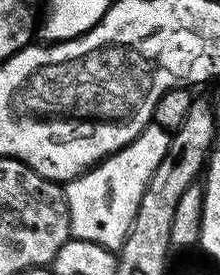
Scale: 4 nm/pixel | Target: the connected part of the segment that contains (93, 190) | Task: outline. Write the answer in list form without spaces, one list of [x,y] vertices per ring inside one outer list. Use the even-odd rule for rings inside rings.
[[[150,125],[138,133],[133,143],[100,160],[91,171],[67,180],[64,196],[68,198],[71,238],[94,241],[110,252],[119,252],[138,213],[138,201],[142,201],[150,177],[158,169],[158,161],[166,157],[169,138],[169,132]]]

